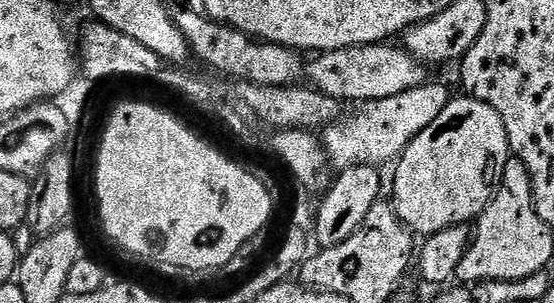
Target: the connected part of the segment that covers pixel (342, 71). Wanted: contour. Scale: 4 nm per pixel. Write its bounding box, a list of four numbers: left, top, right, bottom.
[308,43,428,103]

